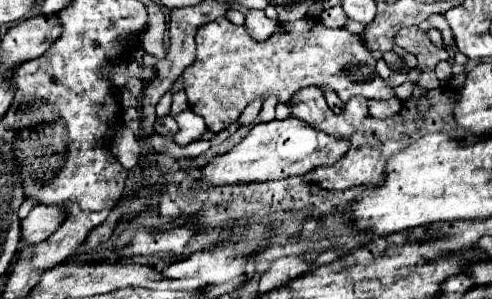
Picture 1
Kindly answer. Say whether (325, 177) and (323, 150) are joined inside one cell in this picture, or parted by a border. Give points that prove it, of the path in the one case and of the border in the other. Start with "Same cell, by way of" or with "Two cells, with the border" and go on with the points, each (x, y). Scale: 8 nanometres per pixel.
Two cells, with the border (299, 119), (314, 125), (316, 129), (323, 131), (329, 136), (345, 139), (350, 142), (349, 151), (338, 164), (331, 167), (317, 168), (303, 177)

